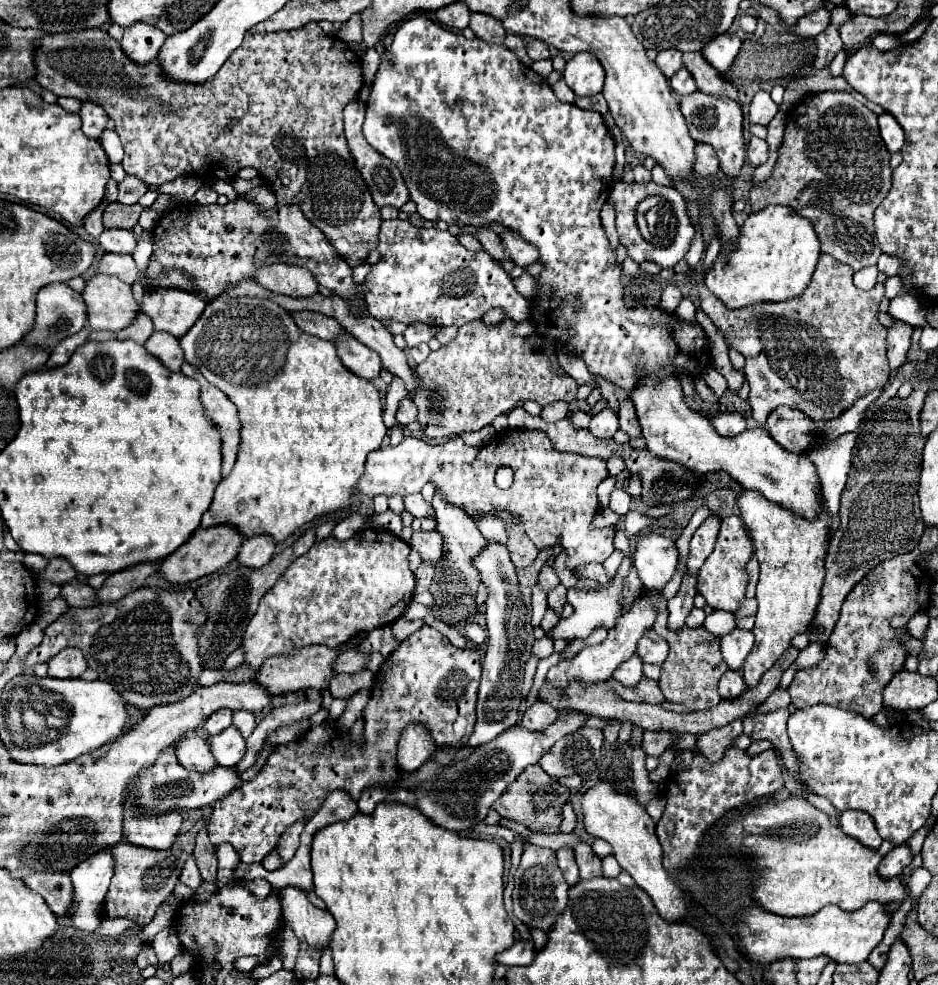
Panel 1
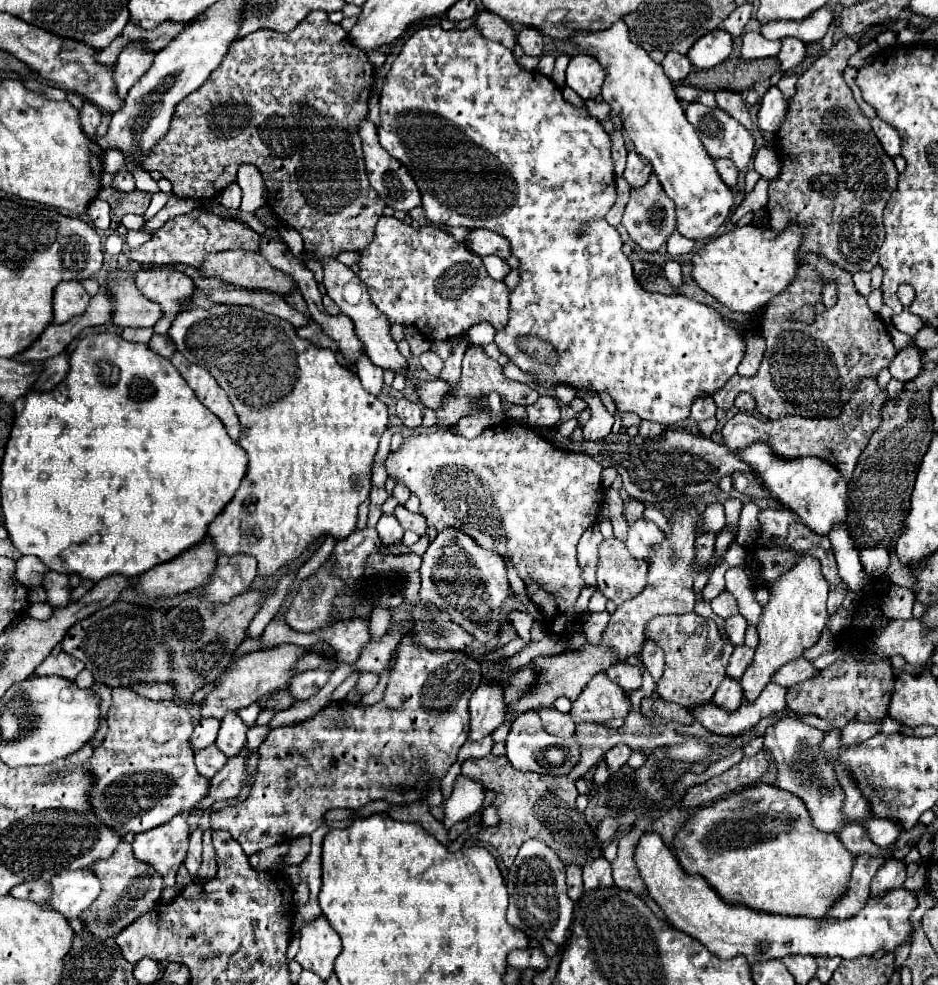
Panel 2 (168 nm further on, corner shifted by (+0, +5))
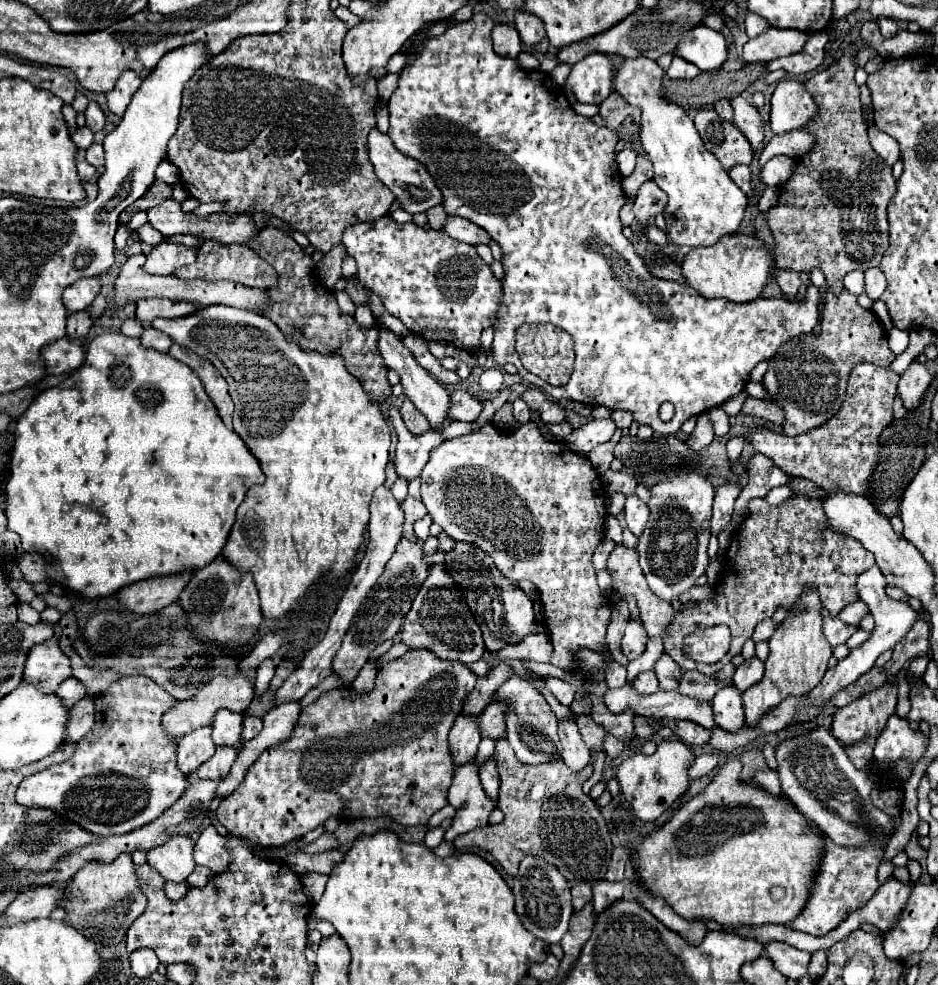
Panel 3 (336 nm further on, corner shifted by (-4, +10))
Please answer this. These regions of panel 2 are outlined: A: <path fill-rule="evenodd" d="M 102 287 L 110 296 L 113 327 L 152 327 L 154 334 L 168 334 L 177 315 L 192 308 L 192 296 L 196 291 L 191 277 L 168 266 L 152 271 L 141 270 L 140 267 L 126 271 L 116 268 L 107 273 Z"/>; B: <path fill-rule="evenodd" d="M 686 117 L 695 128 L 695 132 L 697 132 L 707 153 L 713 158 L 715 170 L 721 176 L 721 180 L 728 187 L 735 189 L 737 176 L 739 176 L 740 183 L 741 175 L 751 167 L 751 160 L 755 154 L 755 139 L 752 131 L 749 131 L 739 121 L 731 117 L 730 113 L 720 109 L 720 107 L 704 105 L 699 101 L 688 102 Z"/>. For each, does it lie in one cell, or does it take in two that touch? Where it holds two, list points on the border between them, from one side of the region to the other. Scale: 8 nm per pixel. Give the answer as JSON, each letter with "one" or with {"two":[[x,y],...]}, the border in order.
{"A":{"two":[[135,269],[136,288],[161,309],[161,315],[152,327]]},"B":{"two":[[713,158],[727,158],[741,174]]}}

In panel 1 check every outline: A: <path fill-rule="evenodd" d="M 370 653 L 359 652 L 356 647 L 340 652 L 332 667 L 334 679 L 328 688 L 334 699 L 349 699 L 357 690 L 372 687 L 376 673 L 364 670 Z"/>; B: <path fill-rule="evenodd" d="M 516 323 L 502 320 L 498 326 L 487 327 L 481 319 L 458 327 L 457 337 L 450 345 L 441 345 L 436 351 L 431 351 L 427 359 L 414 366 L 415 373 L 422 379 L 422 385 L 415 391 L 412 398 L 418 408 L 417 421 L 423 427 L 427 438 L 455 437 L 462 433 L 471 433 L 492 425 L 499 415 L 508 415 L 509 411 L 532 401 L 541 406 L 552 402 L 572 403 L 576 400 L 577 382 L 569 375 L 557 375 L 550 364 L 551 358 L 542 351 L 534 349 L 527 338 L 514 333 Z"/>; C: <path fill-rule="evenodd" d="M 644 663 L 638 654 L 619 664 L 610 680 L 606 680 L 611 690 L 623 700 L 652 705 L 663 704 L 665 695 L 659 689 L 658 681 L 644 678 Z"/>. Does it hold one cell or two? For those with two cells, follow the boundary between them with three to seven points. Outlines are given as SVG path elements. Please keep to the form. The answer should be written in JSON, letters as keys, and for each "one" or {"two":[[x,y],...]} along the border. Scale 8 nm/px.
{"A":{"two":[[363,670],[348,673],[334,675]]},"B":"one","C":{"two":[[612,676],[622,685],[628,686],[637,684],[643,677]]}}

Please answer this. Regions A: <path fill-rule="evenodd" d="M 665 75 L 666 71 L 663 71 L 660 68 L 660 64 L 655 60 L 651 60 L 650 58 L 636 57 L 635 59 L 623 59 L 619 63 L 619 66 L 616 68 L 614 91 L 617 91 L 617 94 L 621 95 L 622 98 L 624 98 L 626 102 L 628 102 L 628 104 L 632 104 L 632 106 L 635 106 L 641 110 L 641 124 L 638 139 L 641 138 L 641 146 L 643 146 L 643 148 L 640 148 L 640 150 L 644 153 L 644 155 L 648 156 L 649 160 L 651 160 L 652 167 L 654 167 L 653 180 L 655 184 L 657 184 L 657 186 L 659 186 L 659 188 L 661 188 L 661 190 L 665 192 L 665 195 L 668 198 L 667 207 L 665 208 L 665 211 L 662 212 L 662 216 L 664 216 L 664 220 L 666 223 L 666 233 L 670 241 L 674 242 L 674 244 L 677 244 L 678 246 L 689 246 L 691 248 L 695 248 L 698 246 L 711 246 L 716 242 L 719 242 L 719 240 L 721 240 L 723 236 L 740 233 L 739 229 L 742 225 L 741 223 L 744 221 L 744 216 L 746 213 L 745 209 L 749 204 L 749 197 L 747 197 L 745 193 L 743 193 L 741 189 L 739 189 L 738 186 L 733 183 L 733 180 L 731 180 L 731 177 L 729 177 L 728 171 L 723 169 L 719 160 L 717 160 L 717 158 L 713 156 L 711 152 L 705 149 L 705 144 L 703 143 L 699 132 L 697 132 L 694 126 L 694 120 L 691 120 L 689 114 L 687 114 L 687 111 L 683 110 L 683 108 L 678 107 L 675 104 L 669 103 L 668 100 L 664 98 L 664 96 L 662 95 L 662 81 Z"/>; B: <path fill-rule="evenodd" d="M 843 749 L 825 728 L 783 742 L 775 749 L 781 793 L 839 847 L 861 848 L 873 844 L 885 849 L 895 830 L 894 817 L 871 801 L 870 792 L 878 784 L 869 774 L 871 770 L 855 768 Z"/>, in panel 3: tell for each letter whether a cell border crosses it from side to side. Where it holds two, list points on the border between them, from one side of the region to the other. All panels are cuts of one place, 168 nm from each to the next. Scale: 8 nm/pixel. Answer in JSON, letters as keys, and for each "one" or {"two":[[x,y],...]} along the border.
{"A":"one","B":"one"}

